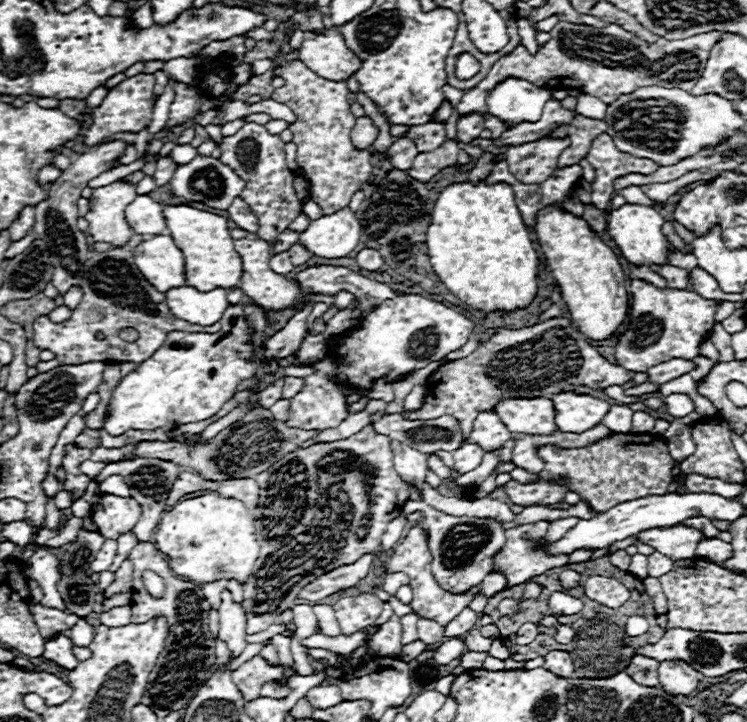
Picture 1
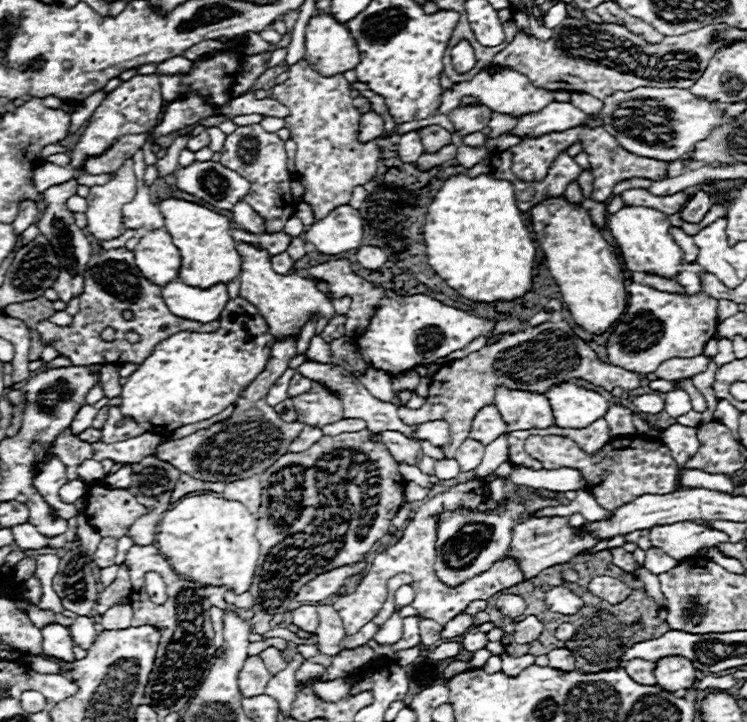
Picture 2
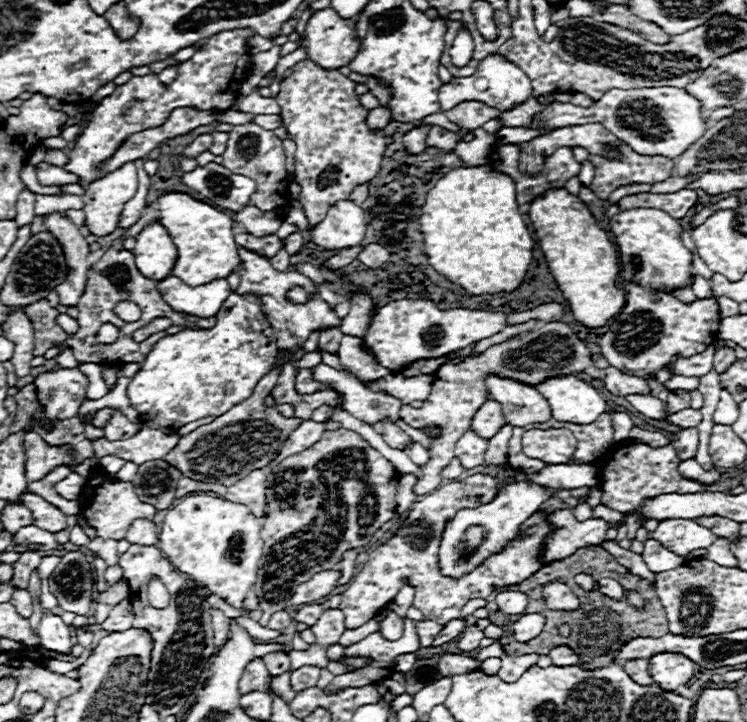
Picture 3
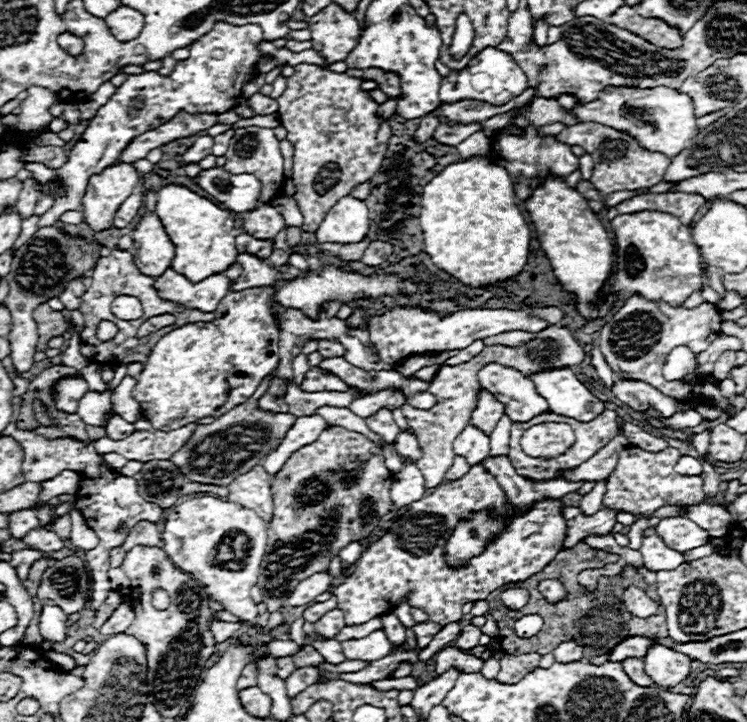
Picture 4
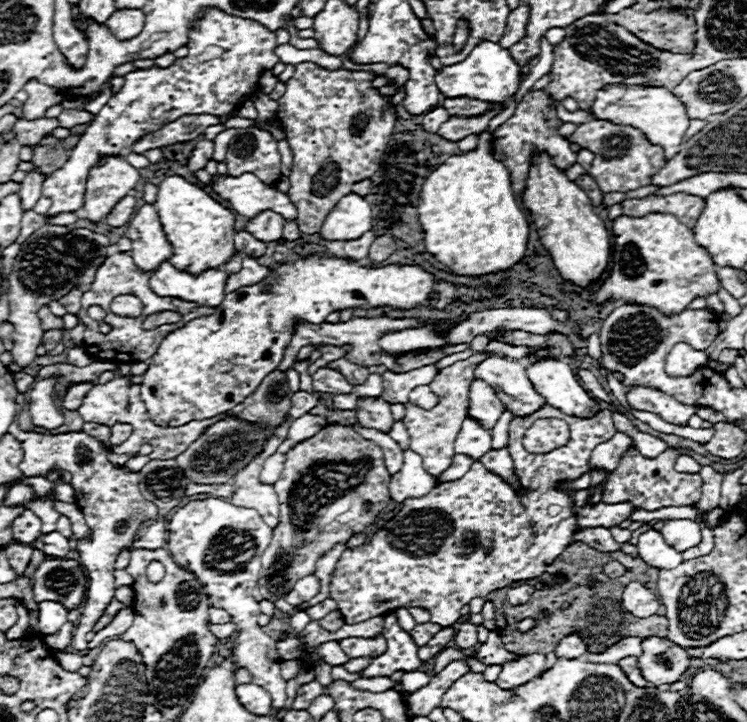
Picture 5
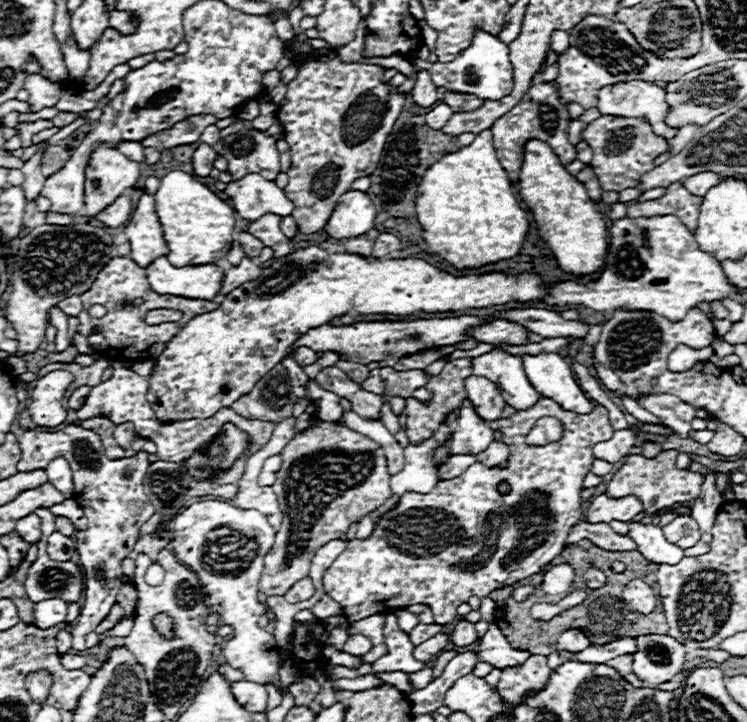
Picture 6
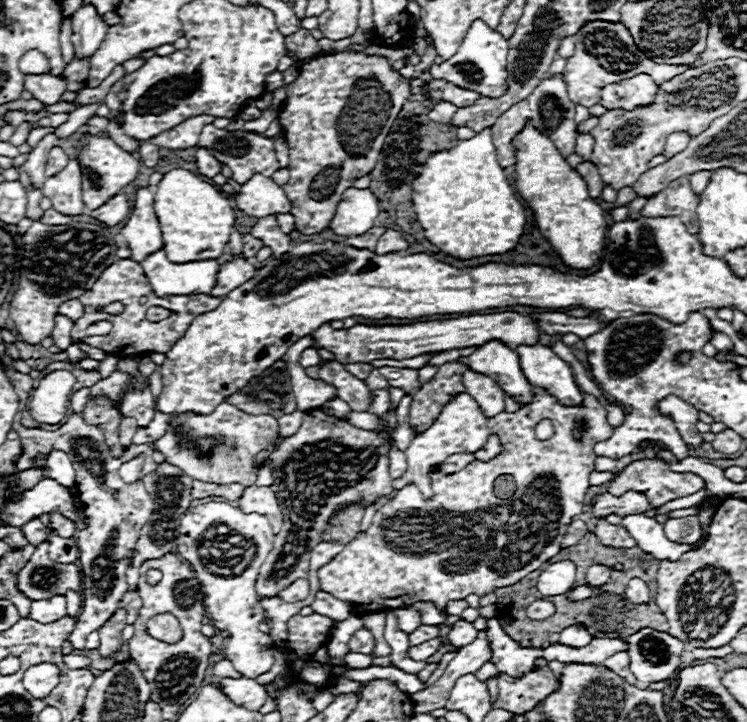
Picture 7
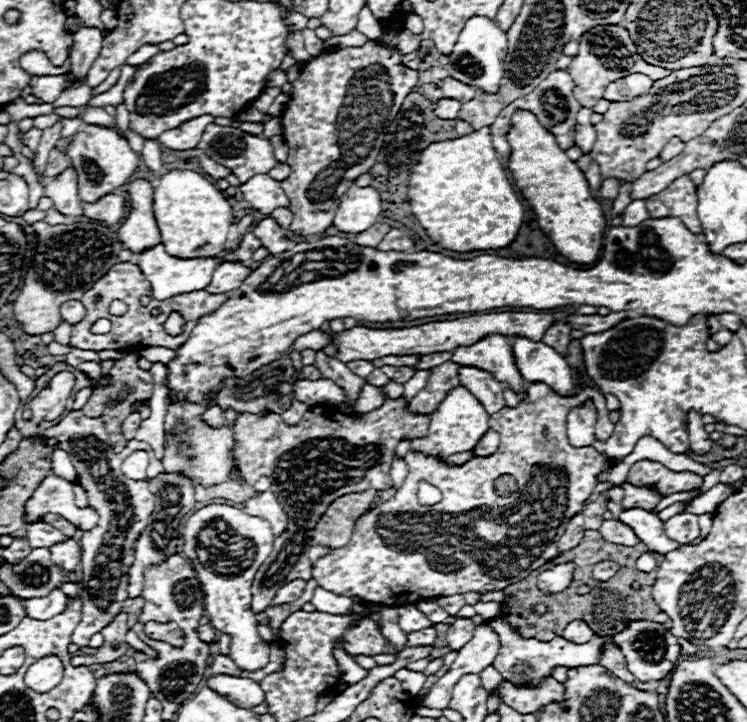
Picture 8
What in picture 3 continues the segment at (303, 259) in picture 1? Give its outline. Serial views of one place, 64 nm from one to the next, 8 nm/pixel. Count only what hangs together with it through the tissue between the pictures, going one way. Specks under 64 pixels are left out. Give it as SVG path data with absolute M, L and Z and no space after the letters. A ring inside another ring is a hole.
M300 232L290 234L290 236L286 238L286 252L288 252L288 254L298 254L302 248L304 248L304 240L302 240Z

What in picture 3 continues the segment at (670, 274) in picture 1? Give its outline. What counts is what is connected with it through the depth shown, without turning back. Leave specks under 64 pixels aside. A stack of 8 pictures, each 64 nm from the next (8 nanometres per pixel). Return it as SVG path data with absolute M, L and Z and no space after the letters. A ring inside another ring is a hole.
M694 276L690 288L692 288L692 292L694 292L698 298L702 298L702 296L712 296L708 280L704 280L704 278L700 278L700 276Z

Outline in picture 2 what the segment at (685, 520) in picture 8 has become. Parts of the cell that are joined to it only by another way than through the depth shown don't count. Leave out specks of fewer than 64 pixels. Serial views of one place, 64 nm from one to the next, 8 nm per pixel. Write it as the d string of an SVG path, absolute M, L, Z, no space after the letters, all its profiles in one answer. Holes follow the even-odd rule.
M694 522L654 526L648 538L654 548L660 548L678 562L684 558L692 558L700 548L710 548L718 542L728 542L728 536L724 532L708 530Z

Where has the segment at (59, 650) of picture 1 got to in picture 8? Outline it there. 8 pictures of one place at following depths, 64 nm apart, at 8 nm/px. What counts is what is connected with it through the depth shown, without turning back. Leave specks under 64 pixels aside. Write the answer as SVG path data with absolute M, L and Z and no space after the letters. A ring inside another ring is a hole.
M54 590L44 598L30 598L24 604L26 604L26 612L28 612L30 618L34 618L34 620L50 620L50 618L58 616L60 612L64 612L66 594L62 590Z

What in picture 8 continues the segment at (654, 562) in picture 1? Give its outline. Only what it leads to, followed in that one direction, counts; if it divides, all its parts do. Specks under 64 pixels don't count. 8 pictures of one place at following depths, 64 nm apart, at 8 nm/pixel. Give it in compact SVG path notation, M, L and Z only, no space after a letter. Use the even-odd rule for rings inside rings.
M632 508L632 510L622 512L618 520L624 522L626 526L630 526L634 530L634 534L638 536L638 540L644 542L650 552L658 552L658 554L666 556L668 552L680 548L678 542L670 540L664 534L664 522L652 512L646 512L646 510L640 510L640 508ZM706 513L699 516L699 526L701 529L701 535L699 538L697 538L691 543L692 545L698 544L707 536L712 525L712 519L713 519L712 513Z

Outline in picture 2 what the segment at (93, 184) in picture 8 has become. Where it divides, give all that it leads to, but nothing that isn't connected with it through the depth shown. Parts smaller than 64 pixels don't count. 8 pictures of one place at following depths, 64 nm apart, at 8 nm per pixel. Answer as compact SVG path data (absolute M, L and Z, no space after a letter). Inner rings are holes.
M127 159L114 178L104 186L92 186L88 194L88 232L96 240L118 238L122 228L122 206L136 196L133 160Z

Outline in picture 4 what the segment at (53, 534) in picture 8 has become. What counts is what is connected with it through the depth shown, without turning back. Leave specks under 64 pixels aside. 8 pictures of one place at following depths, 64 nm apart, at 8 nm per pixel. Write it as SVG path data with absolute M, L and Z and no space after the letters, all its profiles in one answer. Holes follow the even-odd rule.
M16 510L16 512L10 512L8 514L8 530L14 538L22 538L30 528L36 528L40 526L36 514L32 510Z

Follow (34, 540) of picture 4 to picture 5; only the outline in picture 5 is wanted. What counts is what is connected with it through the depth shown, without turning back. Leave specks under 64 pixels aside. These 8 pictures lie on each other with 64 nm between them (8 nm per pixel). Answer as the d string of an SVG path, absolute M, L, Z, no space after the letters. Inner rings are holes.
M50 532L50 534L42 534L40 536L42 538L42 542L44 542L44 554L48 554L48 556L56 556L56 558L64 558L70 550L72 550L72 546L70 546L70 540L68 538L64 538L62 534L58 534L58 532Z

